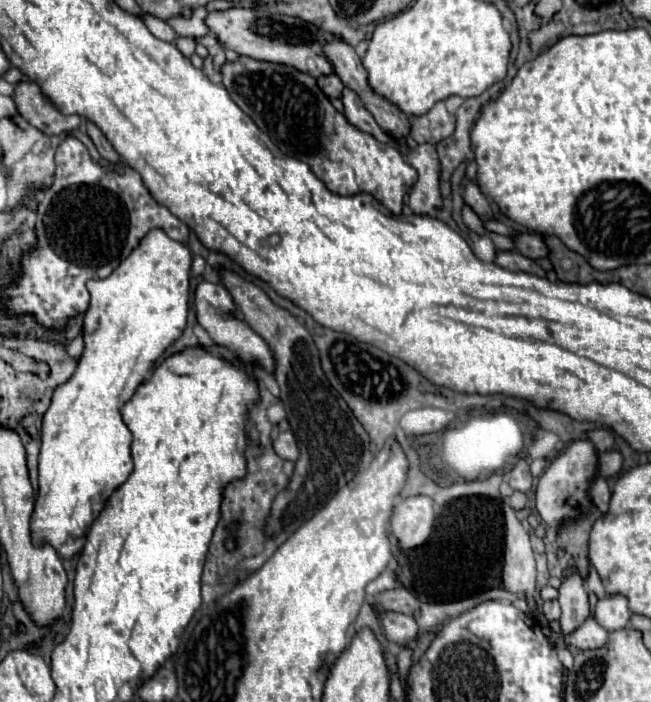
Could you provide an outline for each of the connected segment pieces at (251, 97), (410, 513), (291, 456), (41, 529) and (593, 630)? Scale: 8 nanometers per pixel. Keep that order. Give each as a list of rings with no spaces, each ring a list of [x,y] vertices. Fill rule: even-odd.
[[[248,56],[226,62],[220,72],[222,84],[232,100],[256,120],[256,126],[268,132],[282,152],[308,162],[312,172],[316,172],[332,192],[340,196],[368,192],[392,214],[402,212],[404,194],[416,182],[416,170],[402,158],[394,144],[378,142],[374,136],[354,128],[344,114],[336,112],[318,88],[314,76],[292,66],[260,62]]]
[[[408,496],[396,504],[392,534],[400,548],[416,548],[428,540],[434,526],[434,500],[430,496]]]
[[[284,420],[284,422],[280,422],[280,432],[278,432],[278,438],[274,440],[274,450],[276,450],[276,454],[280,456],[280,458],[284,458],[284,460],[298,460],[298,444],[296,444],[296,440],[294,440],[294,436],[292,436],[292,430],[290,430],[290,426],[288,426],[288,422]]]
[[[154,228],[108,278],[88,282],[92,300],[84,318],[84,352],[74,376],[54,390],[52,404],[44,414],[38,462],[38,498],[30,520],[32,540],[36,540],[36,544],[50,544],[62,558],[74,558],[84,548],[92,522],[100,516],[112,492],[126,482],[134,468],[130,456],[132,434],[124,424],[120,410],[148,378],[154,362],[186,328],[190,266],[192,254],[188,246],[168,238],[164,230]]]
[[[588,618],[574,634],[570,636],[564,636],[566,644],[570,648],[580,648],[580,650],[596,650],[596,648],[602,648],[608,640],[608,632],[594,620],[594,618]]]

